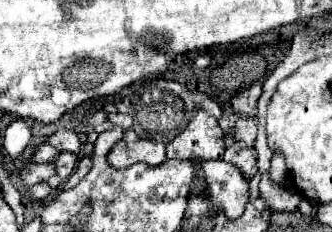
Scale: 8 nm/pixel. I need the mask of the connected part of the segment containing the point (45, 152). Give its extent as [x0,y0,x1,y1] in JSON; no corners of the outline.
[29,144,57,162]

